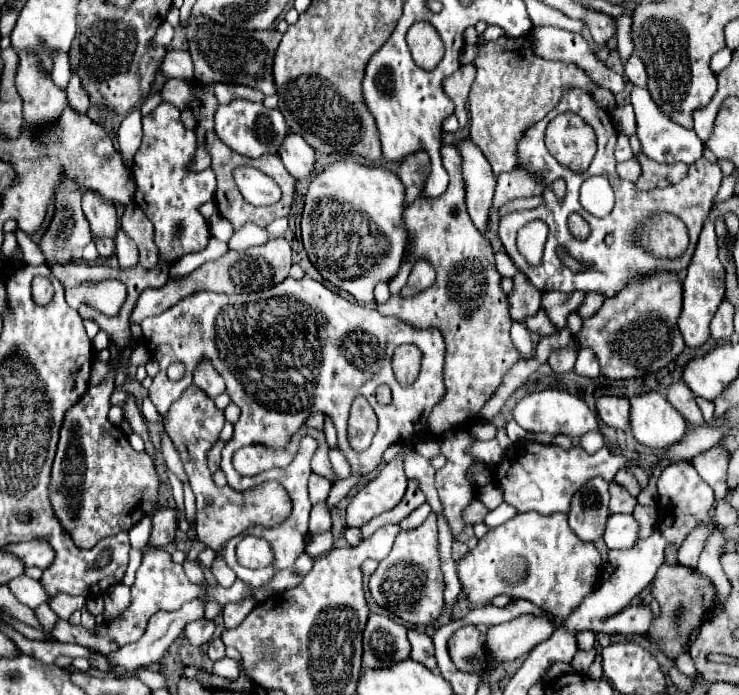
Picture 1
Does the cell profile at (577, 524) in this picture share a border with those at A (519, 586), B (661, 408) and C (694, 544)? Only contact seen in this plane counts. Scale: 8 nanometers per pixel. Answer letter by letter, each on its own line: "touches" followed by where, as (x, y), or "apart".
A: touches (576, 533)
B: apart
C: apart

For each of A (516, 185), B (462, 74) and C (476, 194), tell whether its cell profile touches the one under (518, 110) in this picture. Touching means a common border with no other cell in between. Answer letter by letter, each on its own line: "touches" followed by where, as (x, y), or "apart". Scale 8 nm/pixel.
A: touches (506, 171)
B: touches (474, 77)
C: touches (483, 154)

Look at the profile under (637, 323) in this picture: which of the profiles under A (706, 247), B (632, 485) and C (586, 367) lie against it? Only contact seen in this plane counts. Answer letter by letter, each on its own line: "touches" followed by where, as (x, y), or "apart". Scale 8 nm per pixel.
A: touches (680, 313)
B: apart
C: touches (596, 357)

